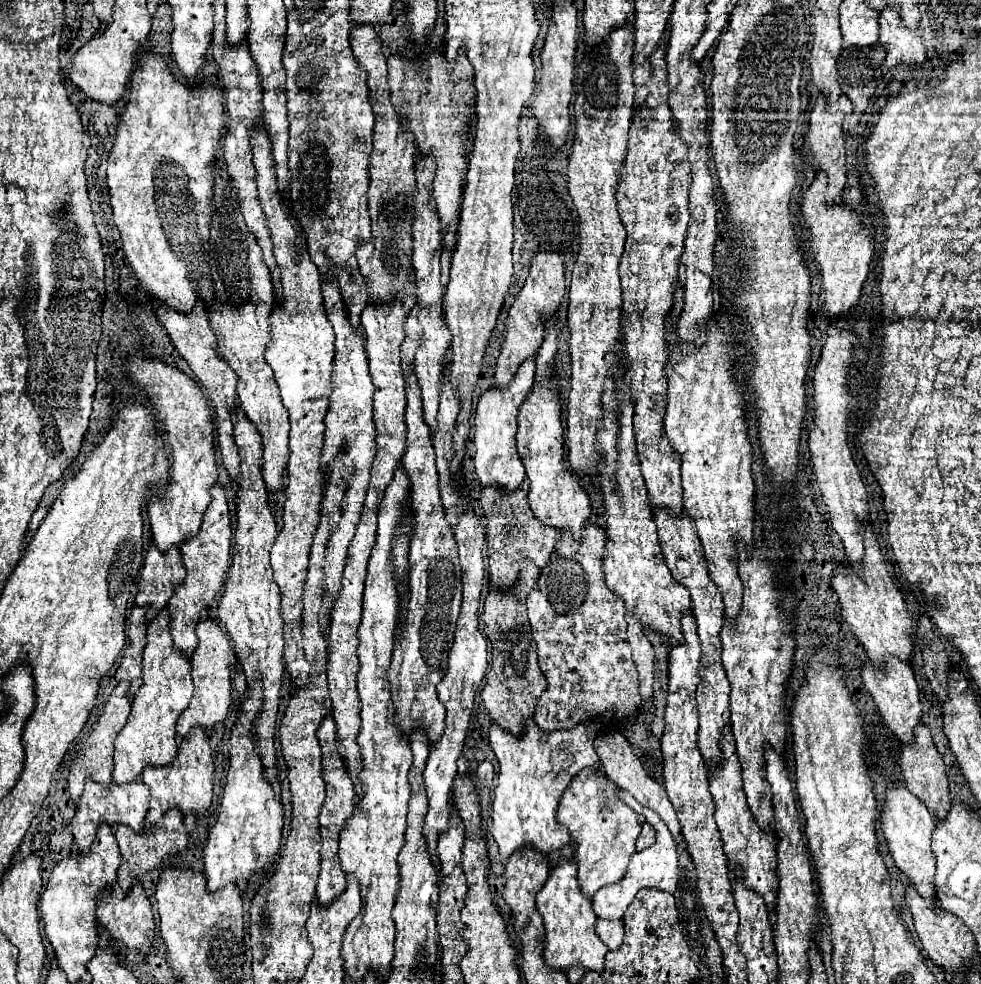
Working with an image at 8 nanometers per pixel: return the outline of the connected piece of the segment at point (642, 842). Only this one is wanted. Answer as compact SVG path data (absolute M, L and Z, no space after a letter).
M644 822L642 824L642 834L638 836L638 842L636 842L636 850L640 852L640 850L646 850L648 846L652 846L656 842L656 836L654 834L656 834L654 828L648 826L648 822Z

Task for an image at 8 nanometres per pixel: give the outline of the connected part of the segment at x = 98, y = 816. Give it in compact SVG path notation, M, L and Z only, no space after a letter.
M88 780L84 794L80 798L80 804L76 808L76 816L72 818L72 832L74 832L74 842L80 854L86 854L88 846L92 846L94 838L96 838L96 830L100 826L100 822L108 824L108 826L130 826L130 828L144 828L144 818L146 818L146 810L148 810L148 798L150 792L146 788L144 782L132 782L126 786L100 786L92 780Z

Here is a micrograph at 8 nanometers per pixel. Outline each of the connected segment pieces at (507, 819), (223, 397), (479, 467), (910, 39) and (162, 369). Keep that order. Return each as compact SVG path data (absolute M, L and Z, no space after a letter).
M532 718L520 738L508 734L500 726L490 726L490 746L498 758L498 786L492 802L492 836L502 858L510 858L522 848L534 848L542 854L556 852L568 844L568 832L556 822L556 810L564 790L576 772L584 768L598 770L600 758L592 748L602 722L582 722L574 730L544 732Z
M196 304L194 312L190 316L180 314L168 306L160 306L158 310L158 320L164 324L174 348L180 352L180 356L188 362L192 372L198 376L202 386L206 388L206 396L214 406L216 412L216 424L218 424L218 444L222 450L222 462L224 468L228 470L230 478L240 478L240 454L238 446L234 444L234 424L232 424L232 414L238 408L238 398L236 398L236 374L234 370L220 358L218 354L218 342L216 336L210 330L208 324L208 314L202 304Z
M528 358L528 362L524 362L518 368L508 388L504 390L492 388L484 392L478 400L476 414L474 414L474 444L476 444L474 464L476 464L476 474L482 486L496 486L502 492L512 492L526 478L524 464L516 452L516 430L518 430L518 410L524 404L534 384L534 370L536 370L534 358Z
M886 8L880 12L880 44L886 50L886 60L882 70L890 70L898 64L924 64L924 44L922 38L910 32L896 8Z
M138 352L128 362L128 370L132 382L142 384L146 388L146 392L150 394L150 402L158 410L158 420L162 420L170 432L172 446L170 488L164 490L162 496L152 496L148 504L154 544L160 552L166 552L170 548L180 548L184 540L194 538L194 534L198 534L202 516L212 500L210 488L218 480L214 456L214 418L200 386L180 370L166 366L158 360L146 360L142 352Z

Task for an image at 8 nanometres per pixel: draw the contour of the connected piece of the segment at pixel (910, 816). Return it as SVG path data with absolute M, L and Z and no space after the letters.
M894 788L886 792L886 802L882 808L882 832L888 842L888 850L896 862L896 866L914 882L914 888L926 902L938 906L936 890L934 890L934 874L936 874L936 860L932 854L932 830L936 828L934 816L922 804L920 798L910 794L906 788Z

